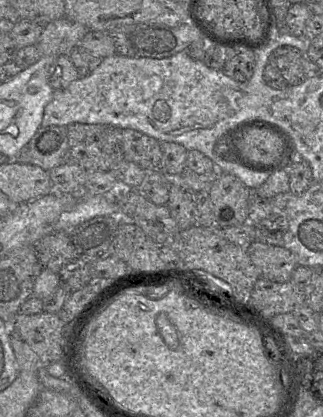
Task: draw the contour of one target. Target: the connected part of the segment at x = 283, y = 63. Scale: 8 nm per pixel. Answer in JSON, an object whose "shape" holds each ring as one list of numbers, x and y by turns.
{"shape":[[281,46,269,57,269,65,275,67,290,86,296,86,306,79,303,71,303,53,292,46]]}

